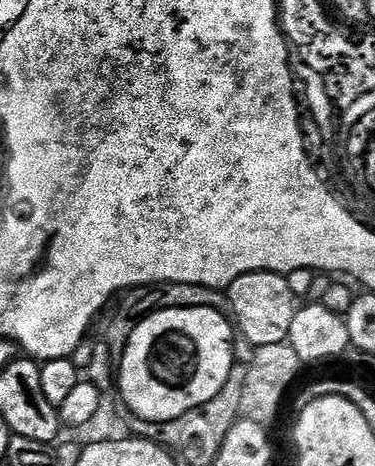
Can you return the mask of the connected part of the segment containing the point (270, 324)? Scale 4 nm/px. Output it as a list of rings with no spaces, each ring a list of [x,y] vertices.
[[[257,271],[249,275],[241,275],[241,279],[233,279],[233,283],[227,286],[225,296],[231,304],[232,314],[230,313],[230,316],[238,332],[239,329],[243,332],[248,346],[269,347],[270,345],[282,345],[287,341],[289,327],[293,327],[297,299],[293,291],[289,291],[289,283],[284,274]]]

